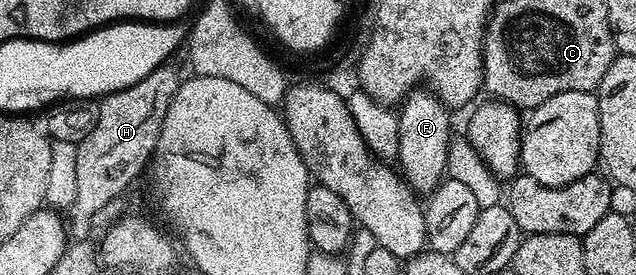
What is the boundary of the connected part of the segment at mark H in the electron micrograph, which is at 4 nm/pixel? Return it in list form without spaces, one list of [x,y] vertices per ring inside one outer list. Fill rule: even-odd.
[[[167,64],[145,75],[137,84],[102,97],[96,127],[77,146],[77,196],[74,204],[67,208],[67,212],[95,222],[108,205],[116,201],[119,191],[130,187],[136,181],[134,179],[142,169],[143,171],[146,169],[150,157],[155,151],[156,140],[160,134],[160,124],[164,120],[171,98],[179,90],[180,81],[181,75],[171,67],[171,64]]]

